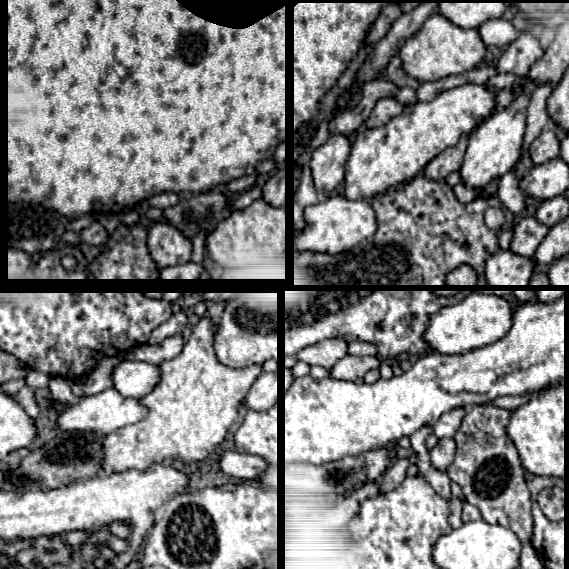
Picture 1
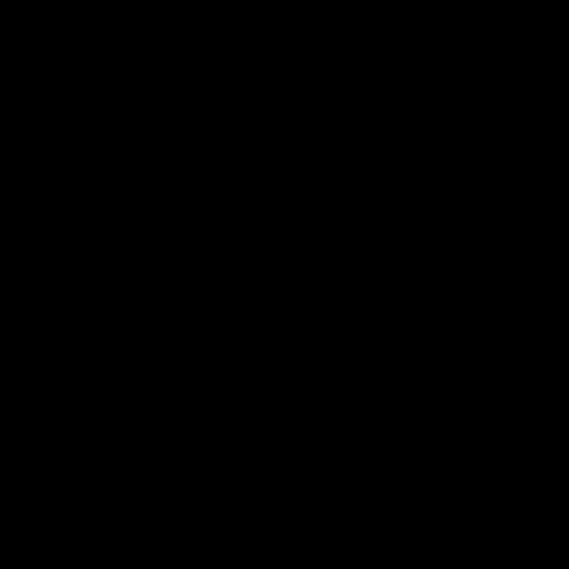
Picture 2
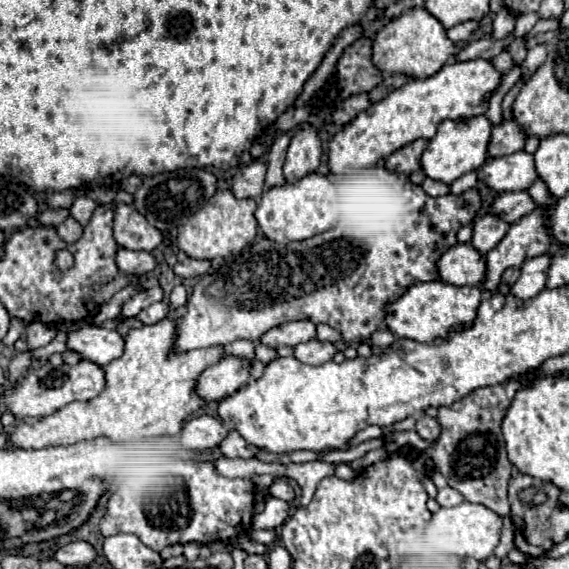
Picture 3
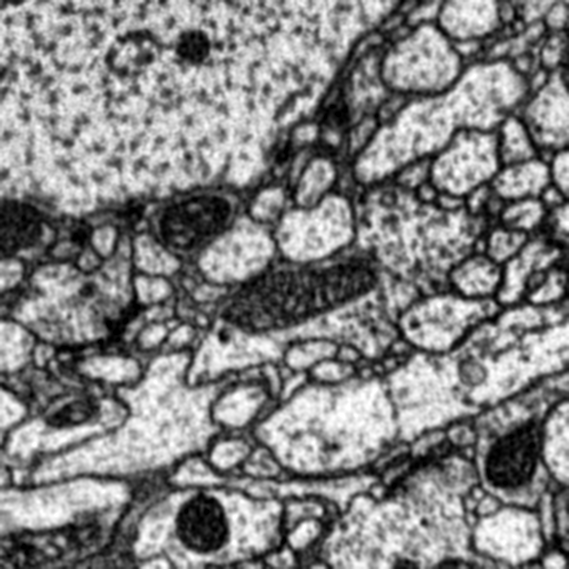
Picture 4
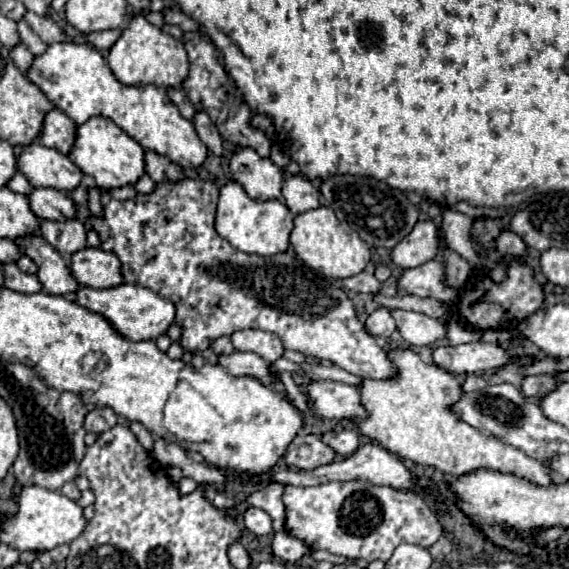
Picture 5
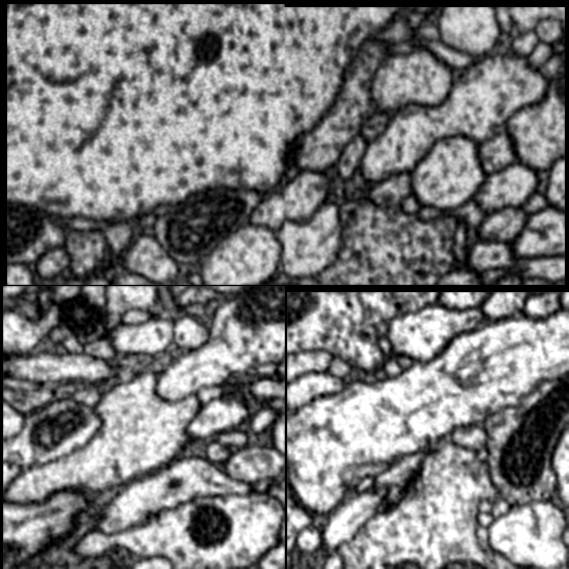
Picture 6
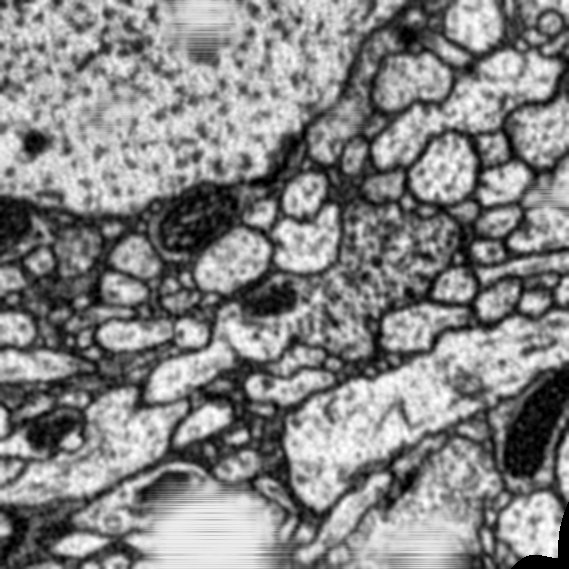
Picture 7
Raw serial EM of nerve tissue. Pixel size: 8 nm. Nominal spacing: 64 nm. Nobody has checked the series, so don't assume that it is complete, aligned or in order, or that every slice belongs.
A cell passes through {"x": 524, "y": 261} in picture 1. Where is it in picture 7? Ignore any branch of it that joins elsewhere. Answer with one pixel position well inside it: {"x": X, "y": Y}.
{"x": 456, "y": 285}

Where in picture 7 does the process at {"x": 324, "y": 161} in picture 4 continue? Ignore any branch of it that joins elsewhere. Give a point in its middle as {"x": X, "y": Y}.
{"x": 305, "y": 195}

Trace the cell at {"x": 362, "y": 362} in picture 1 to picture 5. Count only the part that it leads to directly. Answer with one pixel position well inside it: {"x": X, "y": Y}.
{"x": 247, "y": 364}

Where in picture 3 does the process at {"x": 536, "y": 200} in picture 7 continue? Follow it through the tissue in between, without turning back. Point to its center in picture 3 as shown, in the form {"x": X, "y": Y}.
{"x": 540, "y": 193}

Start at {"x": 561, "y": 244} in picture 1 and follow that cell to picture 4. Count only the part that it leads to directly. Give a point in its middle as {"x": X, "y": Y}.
{"x": 537, "y": 254}

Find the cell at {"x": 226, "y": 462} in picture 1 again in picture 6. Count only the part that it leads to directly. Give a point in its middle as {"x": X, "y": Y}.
{"x": 216, "y": 453}

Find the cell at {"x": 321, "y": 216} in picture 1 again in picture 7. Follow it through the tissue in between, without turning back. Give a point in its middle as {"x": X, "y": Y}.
{"x": 302, "y": 248}

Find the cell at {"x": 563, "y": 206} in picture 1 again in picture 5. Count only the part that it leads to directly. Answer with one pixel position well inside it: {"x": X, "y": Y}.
{"x": 50, "y": 205}

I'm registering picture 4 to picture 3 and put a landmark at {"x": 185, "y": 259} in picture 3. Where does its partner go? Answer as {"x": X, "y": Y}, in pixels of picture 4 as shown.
{"x": 207, "y": 282}

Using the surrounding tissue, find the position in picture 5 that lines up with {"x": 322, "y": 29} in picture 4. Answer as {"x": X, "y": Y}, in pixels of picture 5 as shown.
{"x": 244, "y": 18}

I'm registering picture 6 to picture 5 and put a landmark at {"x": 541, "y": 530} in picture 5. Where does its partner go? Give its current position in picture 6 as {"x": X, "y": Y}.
{"x": 25, "y": 541}

